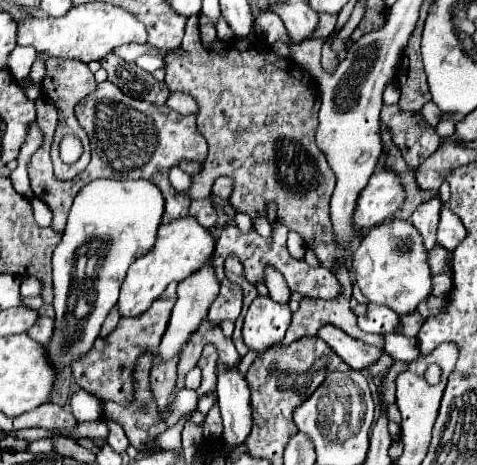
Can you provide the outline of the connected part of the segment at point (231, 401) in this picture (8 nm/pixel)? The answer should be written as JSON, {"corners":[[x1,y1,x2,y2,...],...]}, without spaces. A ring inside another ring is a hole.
{"corners":[[221,369,217,377,219,409,223,417,223,439,229,445,241,445,253,425,249,387,237,369]]}

